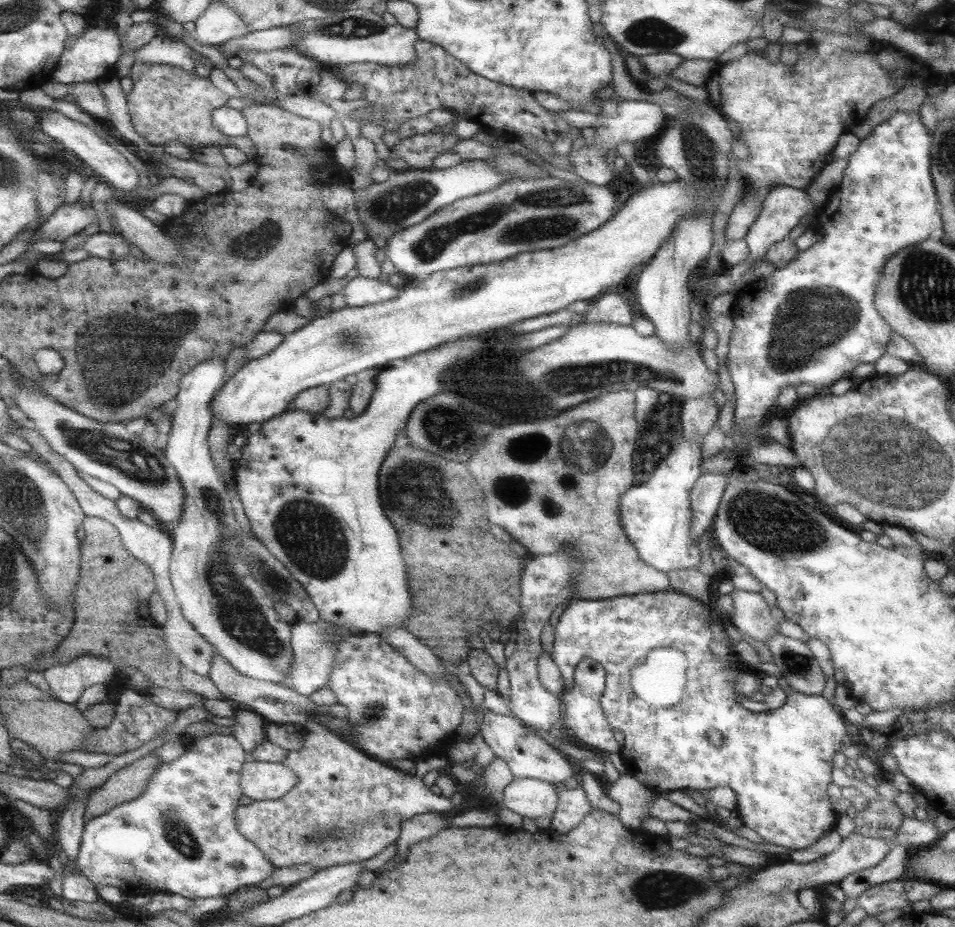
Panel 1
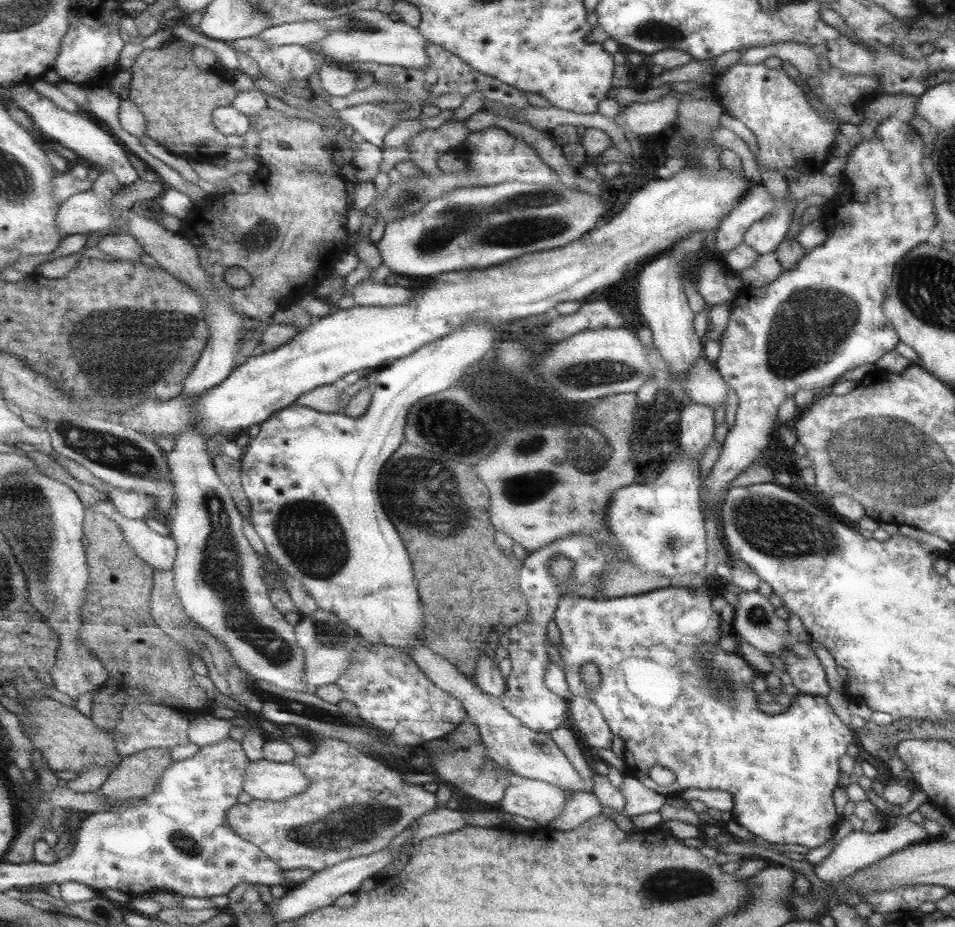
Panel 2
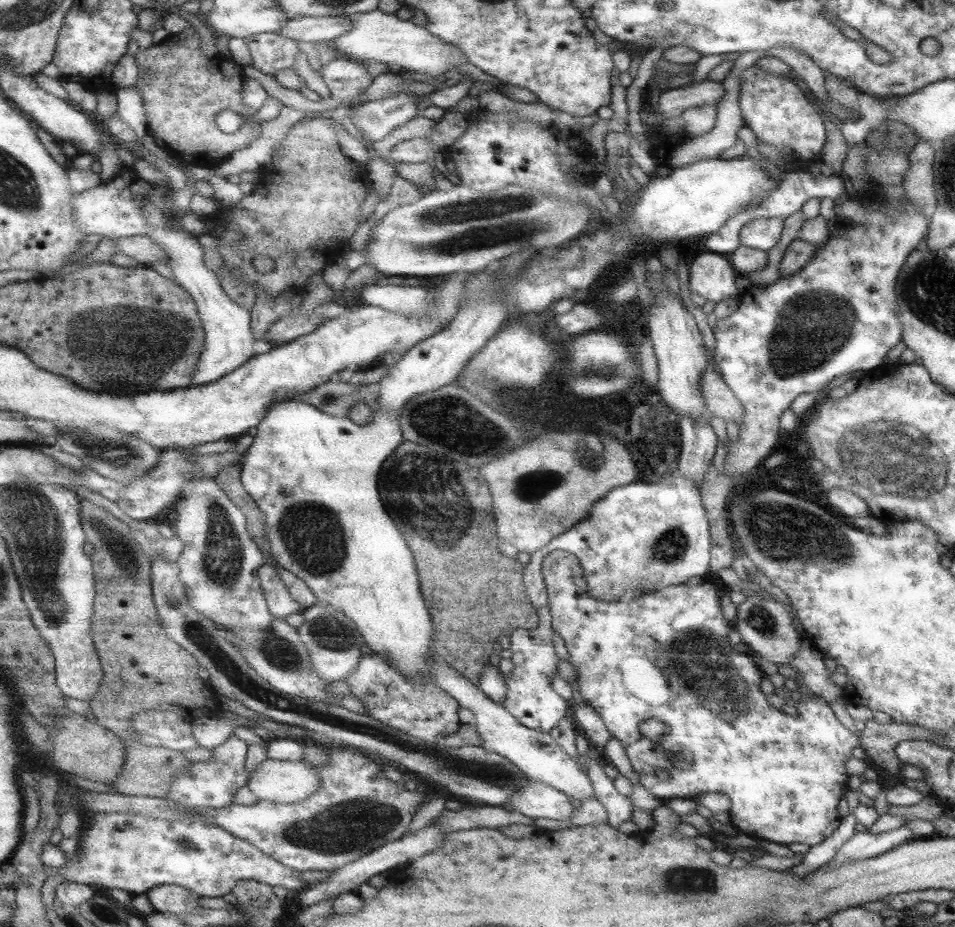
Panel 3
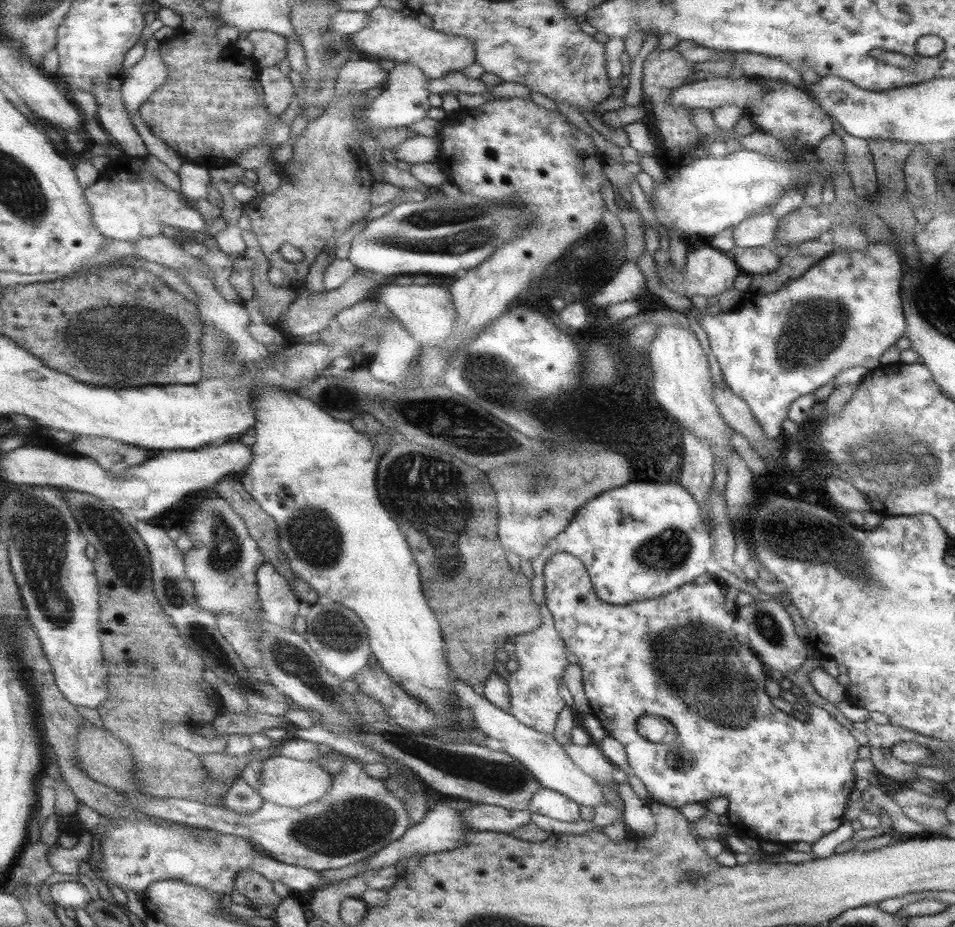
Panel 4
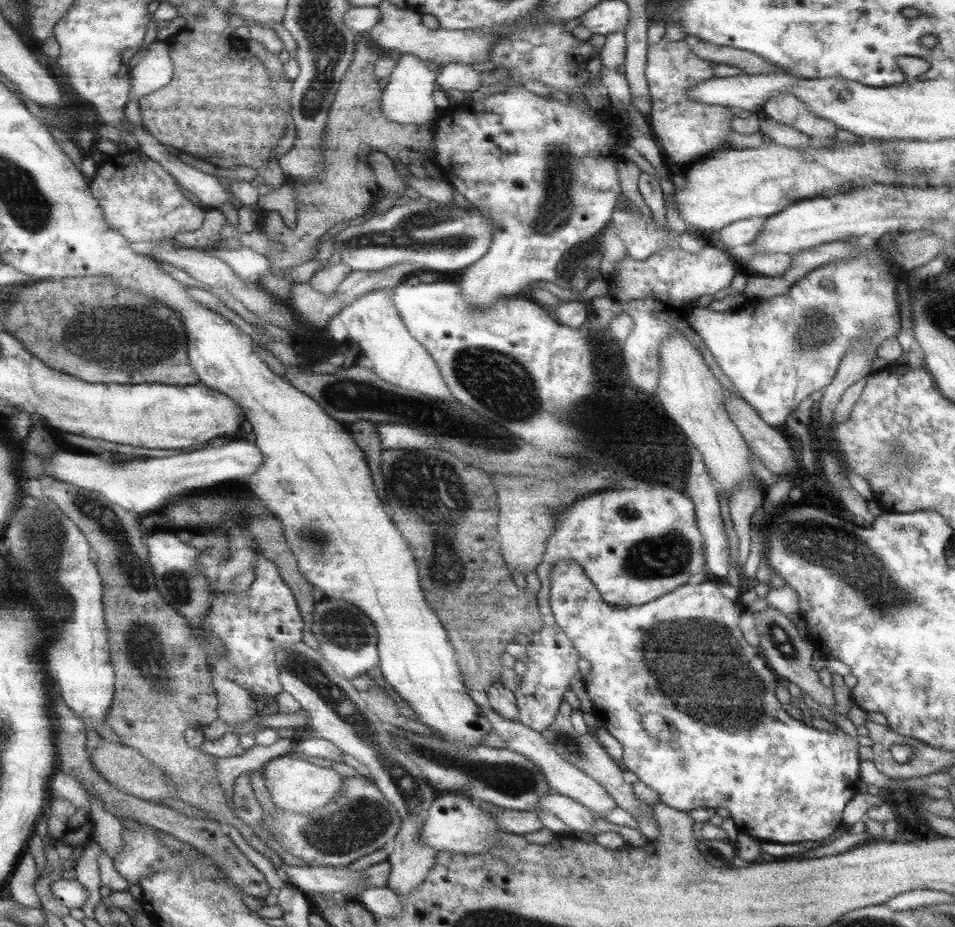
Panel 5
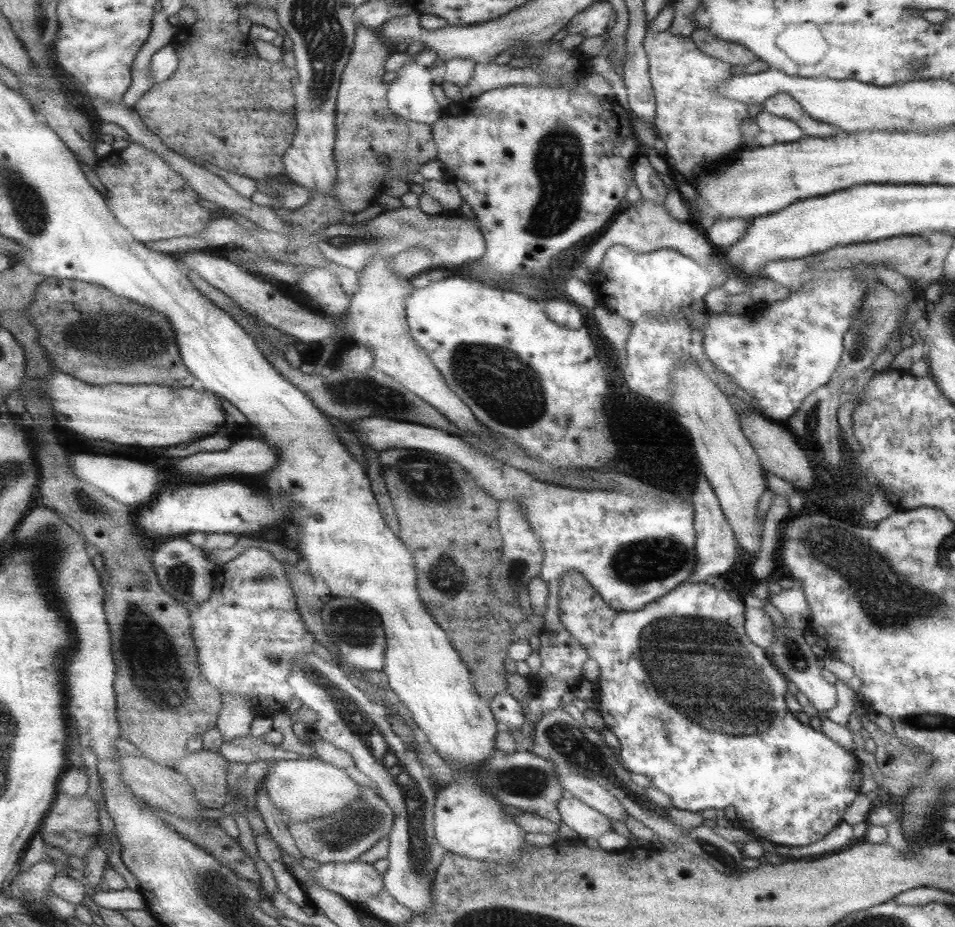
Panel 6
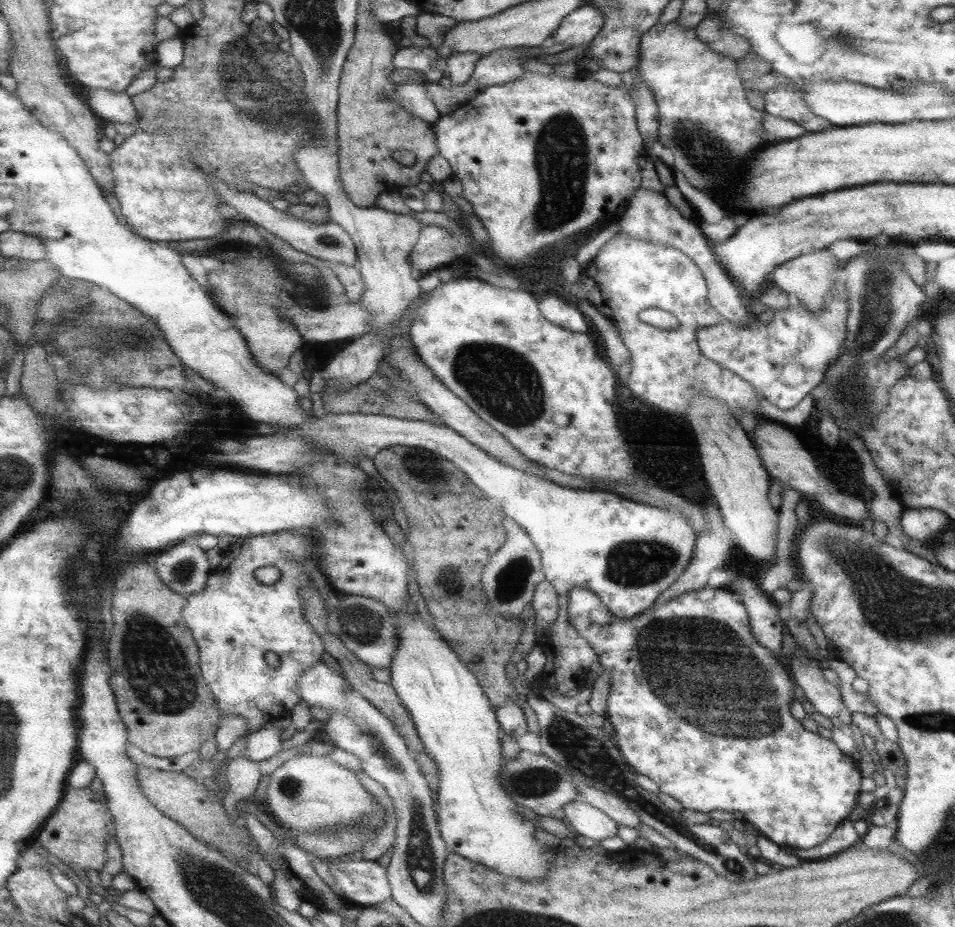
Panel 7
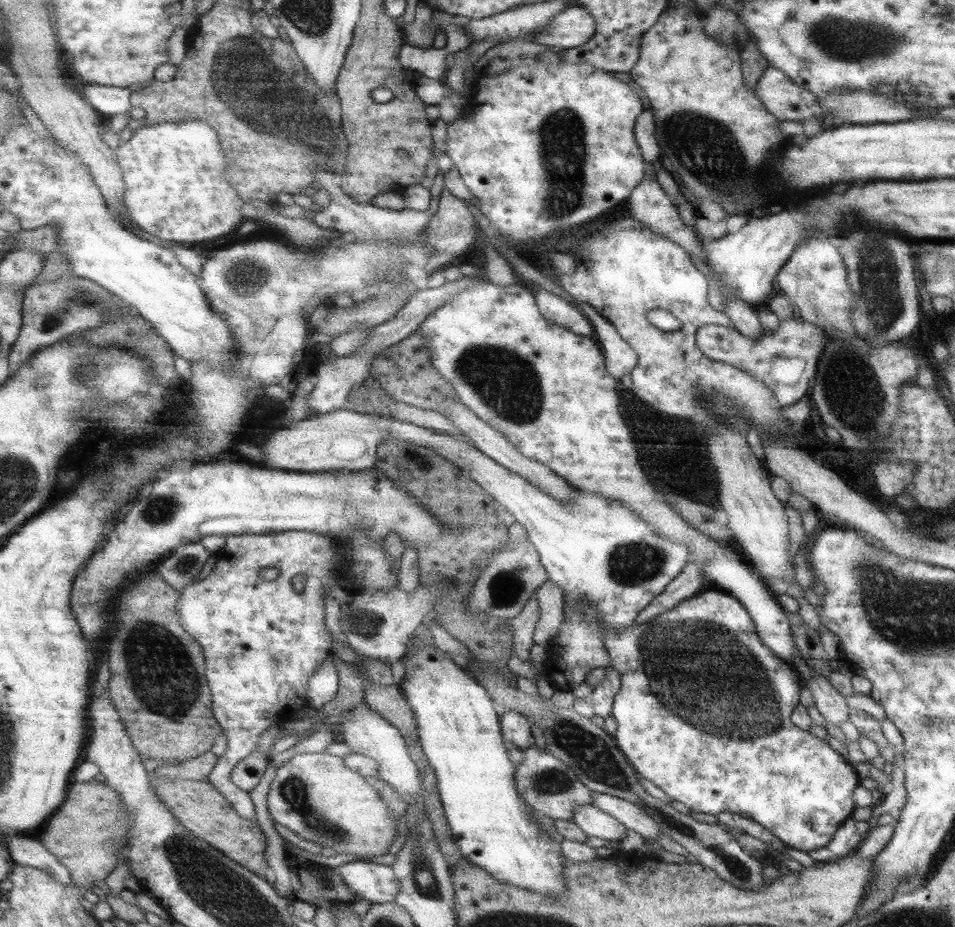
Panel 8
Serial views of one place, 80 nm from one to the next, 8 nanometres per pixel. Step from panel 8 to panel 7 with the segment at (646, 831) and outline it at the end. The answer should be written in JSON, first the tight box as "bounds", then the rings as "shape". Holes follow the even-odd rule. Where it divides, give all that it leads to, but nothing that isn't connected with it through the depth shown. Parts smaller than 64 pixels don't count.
{"bounds":[576,784,640,829],"shape":[[[576,784],[576,787],[578,788],[578,800],[601,810],[617,824],[634,829],[640,825],[640,816],[631,811],[631,808],[618,796],[611,796],[609,792],[584,784]]]}

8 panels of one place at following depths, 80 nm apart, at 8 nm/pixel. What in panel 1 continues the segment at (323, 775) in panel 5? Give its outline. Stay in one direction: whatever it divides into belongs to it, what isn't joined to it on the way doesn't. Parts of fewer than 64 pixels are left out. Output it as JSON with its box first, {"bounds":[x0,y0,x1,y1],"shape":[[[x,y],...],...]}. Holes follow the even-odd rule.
{"bounds":[241,759,298,801],"shape":[[[247,759],[241,768],[242,794],[251,801],[273,801],[287,794],[298,778],[291,769],[276,762]]]}

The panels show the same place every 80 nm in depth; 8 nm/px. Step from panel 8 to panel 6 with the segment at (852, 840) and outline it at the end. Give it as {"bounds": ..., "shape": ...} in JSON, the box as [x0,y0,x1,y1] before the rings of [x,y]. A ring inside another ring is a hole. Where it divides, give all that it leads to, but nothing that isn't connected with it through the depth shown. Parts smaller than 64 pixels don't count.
{"bounds":[773,821,853,860],"shape":[[[841,821],[835,828],[829,830],[821,840],[817,840],[817,842],[813,842],[813,844],[808,844],[807,846],[773,844],[773,846],[779,854],[792,860],[818,858],[819,856],[825,856],[846,848],[853,838],[851,825]]]}

